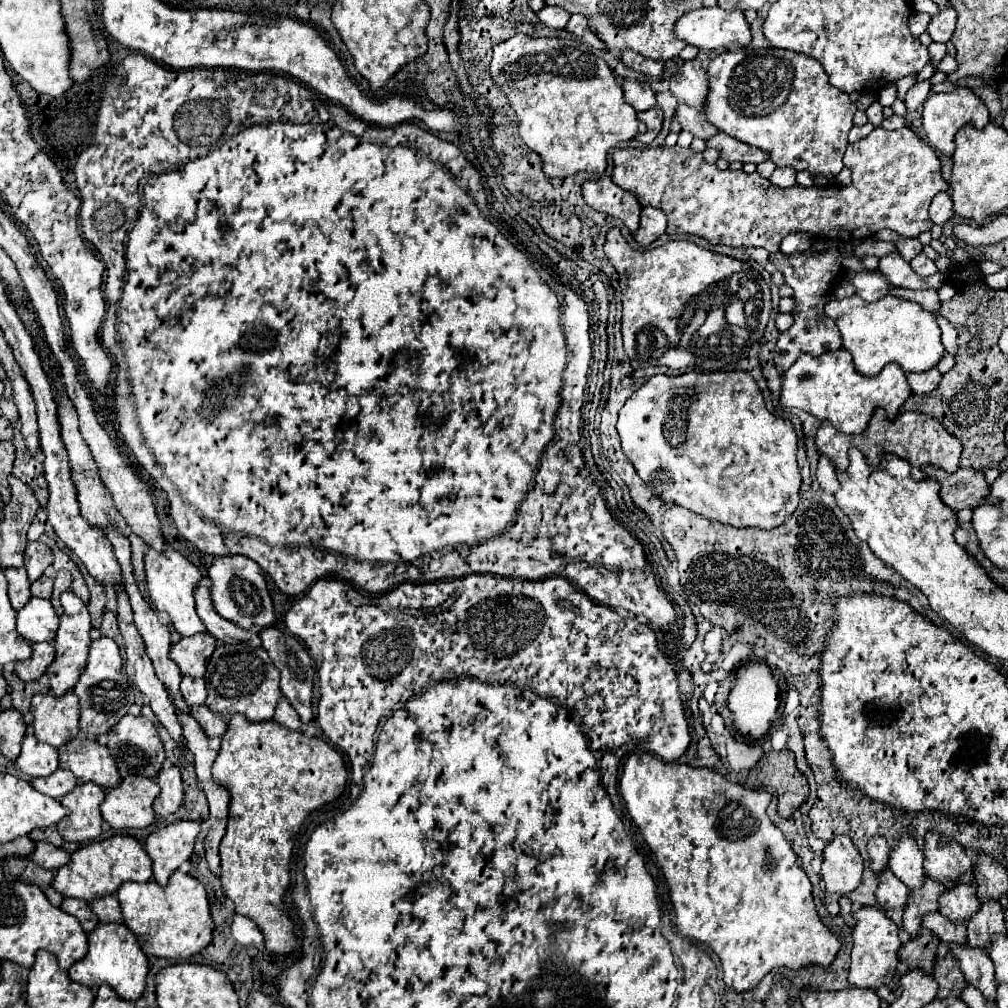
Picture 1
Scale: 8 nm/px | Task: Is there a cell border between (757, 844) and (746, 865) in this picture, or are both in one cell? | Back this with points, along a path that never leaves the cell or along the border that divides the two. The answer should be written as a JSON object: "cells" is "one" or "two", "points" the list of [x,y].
{"cells":"one","points":[[744,858]]}

